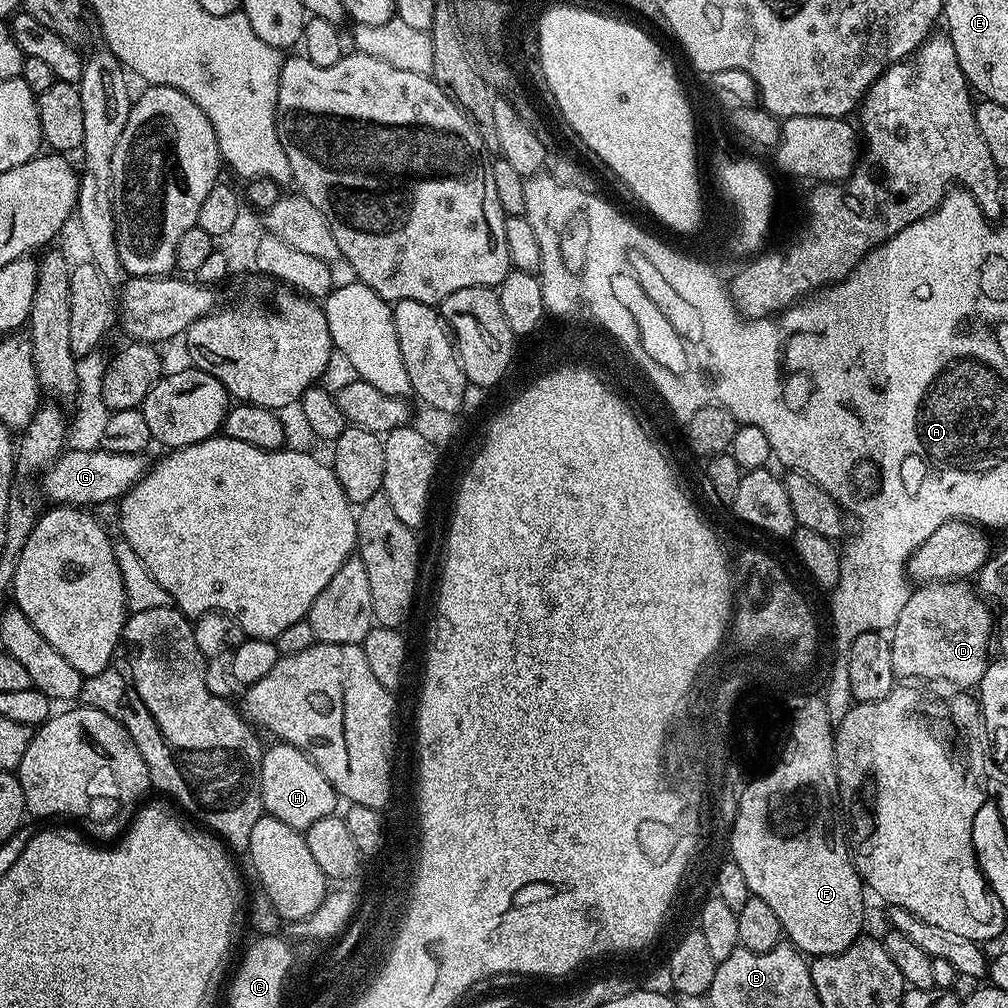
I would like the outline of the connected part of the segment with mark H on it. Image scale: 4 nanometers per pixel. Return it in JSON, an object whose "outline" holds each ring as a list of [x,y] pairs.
{"outline":[[[272,742],[269,748],[267,745],[263,749],[260,757],[260,803],[267,815],[278,818],[280,822],[286,822],[286,826],[291,828],[306,830],[310,826],[314,826],[314,822],[318,822],[318,818],[326,818],[337,811],[338,797],[334,786],[330,786],[326,774],[322,774],[322,770],[318,770],[318,766],[306,752],[292,744]]]}

